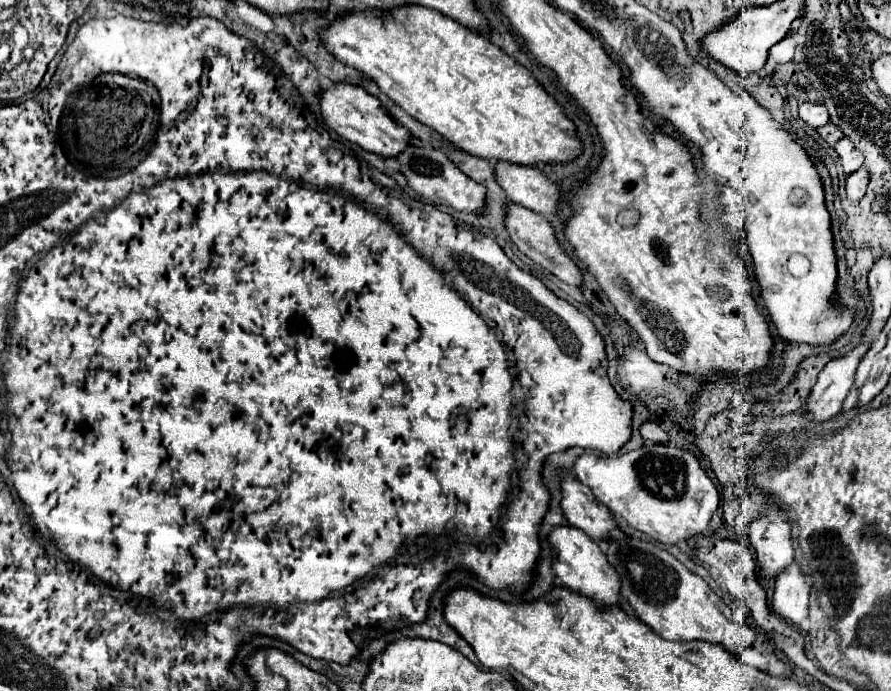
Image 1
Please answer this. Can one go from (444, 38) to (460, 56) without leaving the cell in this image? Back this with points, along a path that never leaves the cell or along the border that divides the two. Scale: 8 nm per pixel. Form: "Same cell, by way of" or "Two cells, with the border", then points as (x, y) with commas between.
Same cell, by way of (456, 45)

